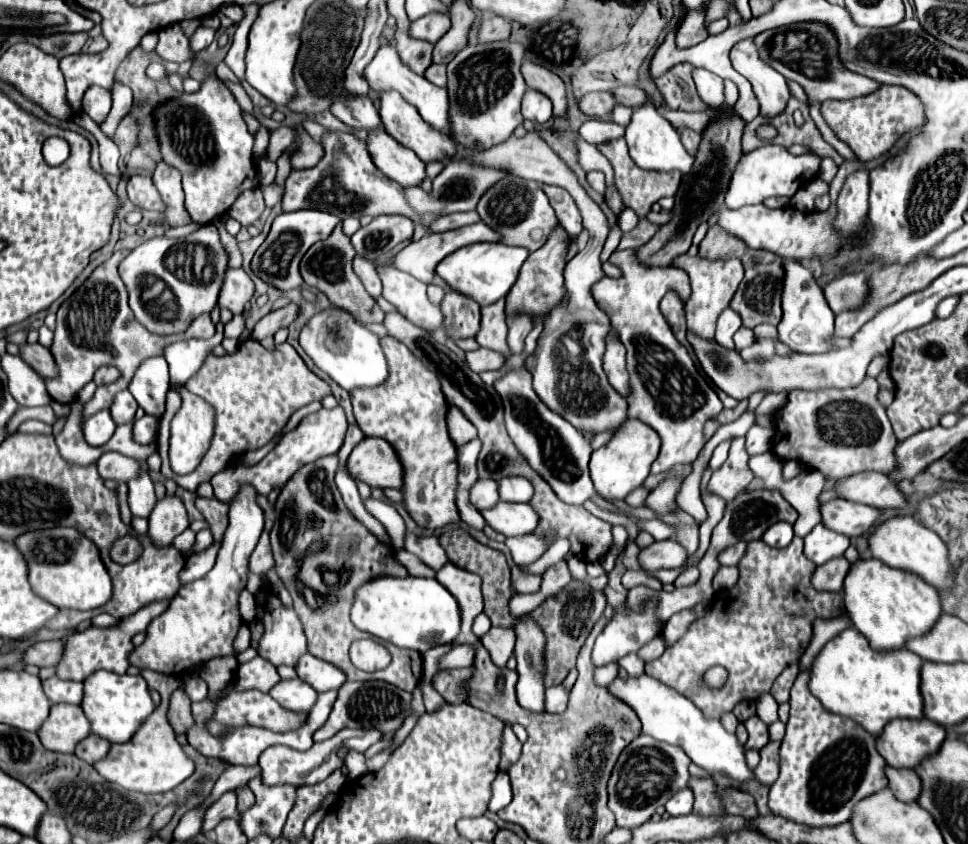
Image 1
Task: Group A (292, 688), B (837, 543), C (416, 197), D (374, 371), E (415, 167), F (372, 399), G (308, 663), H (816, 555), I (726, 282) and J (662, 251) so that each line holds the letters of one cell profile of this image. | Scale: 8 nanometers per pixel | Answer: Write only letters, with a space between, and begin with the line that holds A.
A
B H
C
D
E
F
G
I
J

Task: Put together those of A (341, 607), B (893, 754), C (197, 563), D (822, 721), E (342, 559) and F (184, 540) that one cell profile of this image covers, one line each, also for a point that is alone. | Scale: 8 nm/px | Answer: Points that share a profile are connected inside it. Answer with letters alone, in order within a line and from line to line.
A E
B
C
D
F

